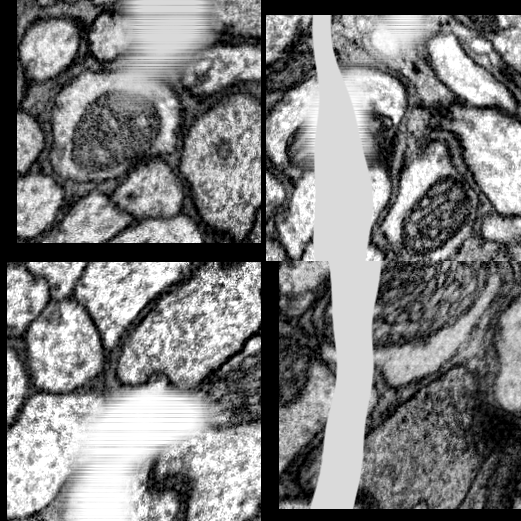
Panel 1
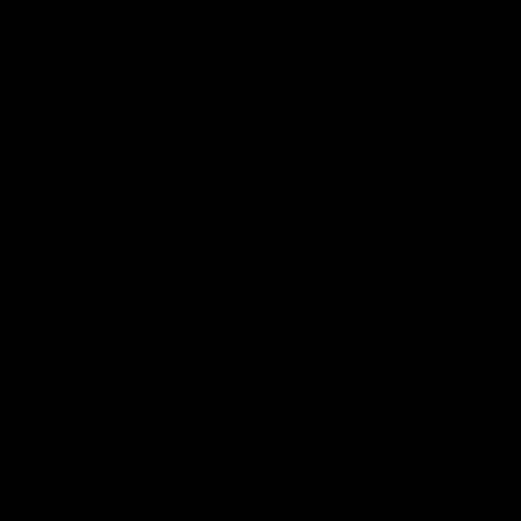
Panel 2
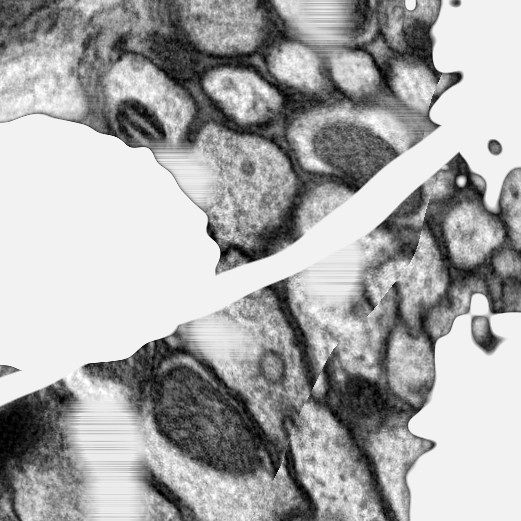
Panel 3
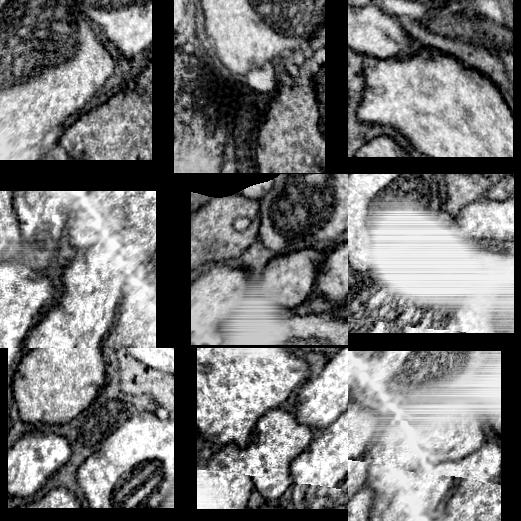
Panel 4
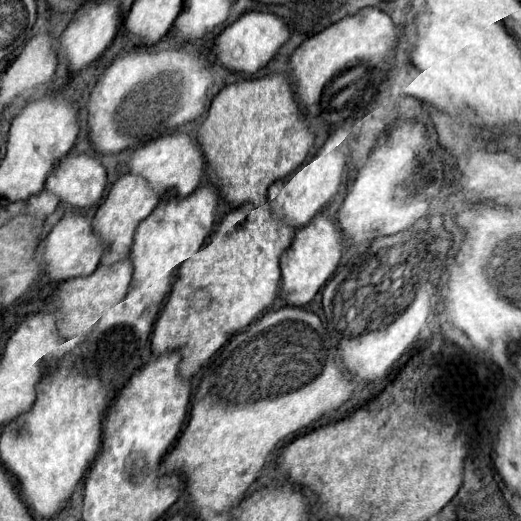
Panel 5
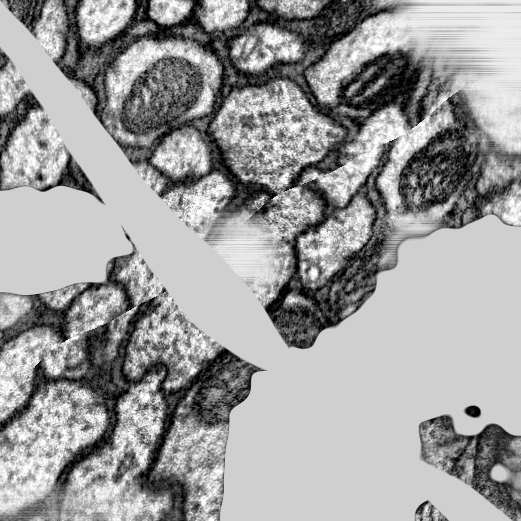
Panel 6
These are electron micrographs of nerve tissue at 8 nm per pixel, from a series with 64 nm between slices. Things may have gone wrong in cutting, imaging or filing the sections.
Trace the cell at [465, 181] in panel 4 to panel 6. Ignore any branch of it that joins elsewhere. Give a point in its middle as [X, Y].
[493, 175]

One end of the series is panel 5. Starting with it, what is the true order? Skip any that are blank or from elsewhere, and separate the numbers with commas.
5, 3, 4, 6, 1

